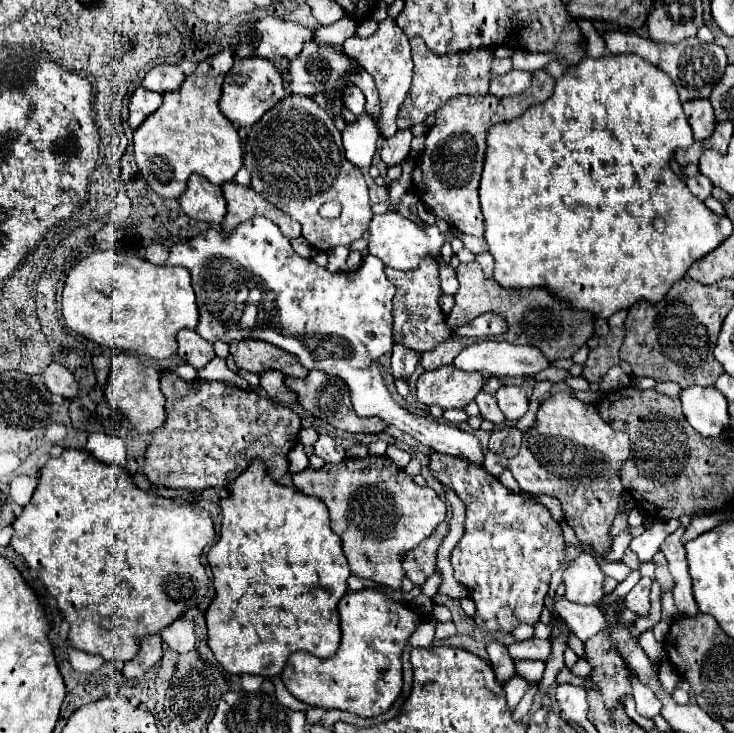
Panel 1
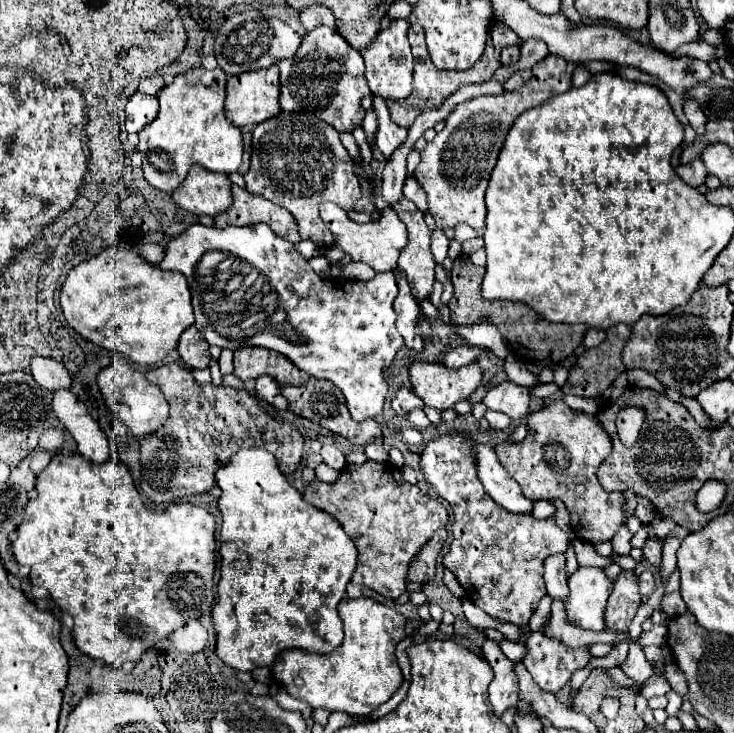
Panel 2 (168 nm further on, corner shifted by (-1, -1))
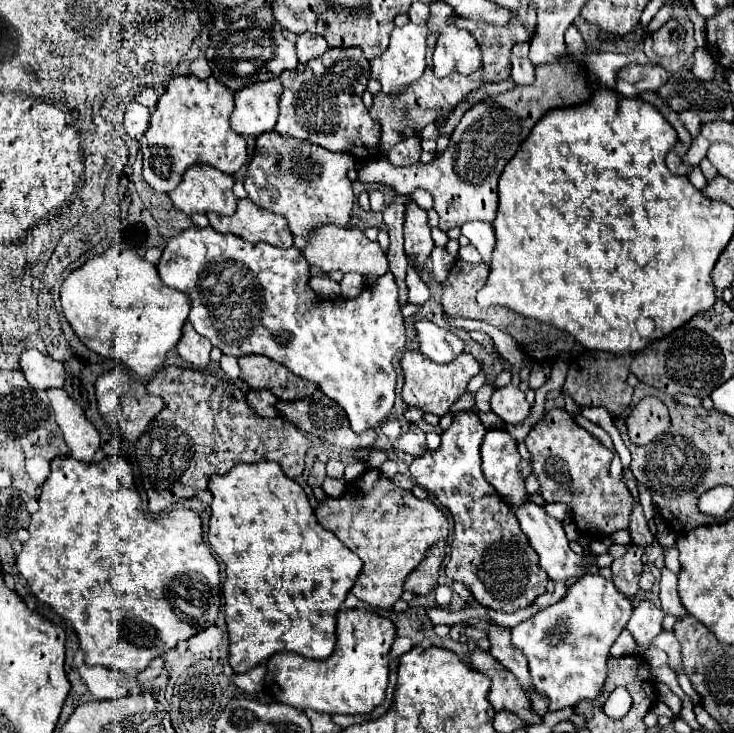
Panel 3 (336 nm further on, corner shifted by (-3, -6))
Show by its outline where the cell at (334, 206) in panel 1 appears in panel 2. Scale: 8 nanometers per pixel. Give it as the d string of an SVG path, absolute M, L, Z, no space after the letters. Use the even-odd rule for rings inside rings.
M323 202L321 204L321 218L323 218L323 222L329 226L329 230L337 238L335 246L341 248L341 250L345 250L353 260L363 260L375 272L395 270L399 254L407 246L407 228L405 228L405 224L397 218L397 214L389 206L385 210L381 210L381 216L375 222L357 224L357 222L353 222L347 216L345 210L341 210L341 206L331 204L331 202Z

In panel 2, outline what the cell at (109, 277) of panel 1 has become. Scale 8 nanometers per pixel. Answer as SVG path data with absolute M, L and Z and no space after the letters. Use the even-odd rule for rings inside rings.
M107 248L95 258L77 264L67 274L59 300L61 300L61 310L65 310L65 318L69 326L77 334L81 334L85 340L97 346L103 346L107 350L131 358L135 364L145 364L145 366L163 360L167 352L175 350L181 332L195 322L191 310L191 292L185 276L181 272L161 270L159 266L145 262L139 254L121 248Z

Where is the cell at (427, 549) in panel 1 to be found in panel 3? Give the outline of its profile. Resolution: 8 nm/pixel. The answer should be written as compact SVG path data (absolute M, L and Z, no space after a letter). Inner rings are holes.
M435 543L429 551L427 557L419 563L419 567L407 577L405 589L415 593L415 595L427 595L437 587L437 573L445 557L445 545Z

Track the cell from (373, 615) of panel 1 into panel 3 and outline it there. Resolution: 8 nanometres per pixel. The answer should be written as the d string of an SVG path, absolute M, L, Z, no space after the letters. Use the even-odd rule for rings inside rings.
M339 609L337 613L337 645L331 657L323 661L311 661L295 653L275 653L267 659L265 685L279 703L287 703L301 711L319 711L319 713L341 713L341 715L365 715L371 713L385 699L387 679L389 679L389 661L391 643L395 639L395 625L367 609Z

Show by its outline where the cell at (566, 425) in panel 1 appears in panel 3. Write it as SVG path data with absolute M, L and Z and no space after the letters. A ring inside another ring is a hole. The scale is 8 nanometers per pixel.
M551 409L527 435L525 445L533 455L533 471L541 483L541 497L549 503L563 501L573 511L573 521L583 533L611 535L627 529L631 491L609 475L613 453L589 431L579 427L565 409Z

